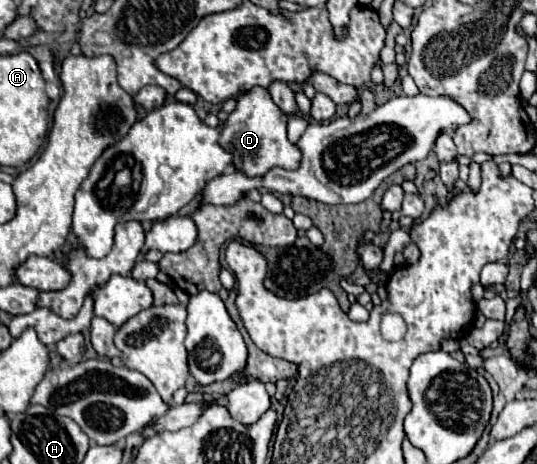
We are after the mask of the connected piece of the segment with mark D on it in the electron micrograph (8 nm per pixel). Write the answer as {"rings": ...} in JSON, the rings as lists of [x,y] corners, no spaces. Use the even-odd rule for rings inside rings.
{"rings":[[[253,87],[237,99],[237,107],[229,113],[221,129],[219,145],[233,155],[233,167],[241,169],[247,177],[263,177],[269,169],[297,169],[301,151],[287,139],[287,115],[273,103],[267,89]]]}

